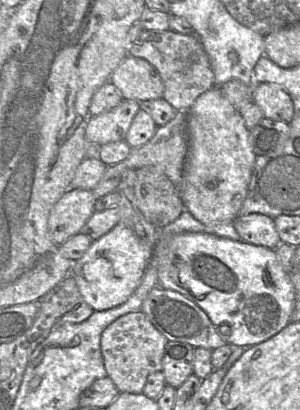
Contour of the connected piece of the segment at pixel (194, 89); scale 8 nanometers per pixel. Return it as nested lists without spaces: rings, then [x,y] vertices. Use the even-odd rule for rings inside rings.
[[[142,30],[138,38],[129,45],[128,54],[145,59],[155,67],[164,84],[163,98],[177,111],[187,111],[198,96],[216,86],[209,56],[195,34],[186,35],[172,30]]]

